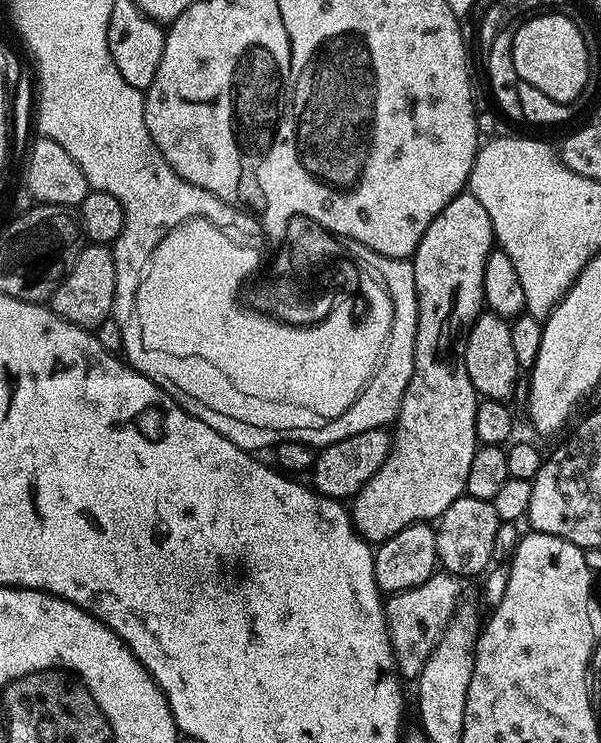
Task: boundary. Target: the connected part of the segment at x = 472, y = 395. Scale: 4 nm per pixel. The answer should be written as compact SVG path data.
M461 194L455 196L454 199L446 205L442 210L442 214L438 214L438 218L434 218L434 222L430 222L430 226L426 230L426 234L422 238L422 242L416 248L416 255L411 257L414 266L414 282L418 290L418 330L416 331L416 345L414 346L414 370L410 382L406 386L406 394L400 403L400 413L396 415L394 421L394 429L391 433L392 446L388 449L388 456L382 462L380 468L370 477L365 484L362 485L360 491L356 493L350 504L350 515L352 524L356 527L357 532L373 546L379 546L385 540L394 538L394 534L398 534L398 530L406 530L406 526L417 522L435 521L444 511L448 509L459 496L465 495L464 487L466 486L466 478L470 474L470 462L474 462L474 454L478 447L478 439L475 430L475 412L478 403L478 393L471 384L470 376L466 370L466 362L464 361L465 340L471 332L471 328L475 326L475 322L485 311L484 303L484 275L488 269L488 258L494 251L494 233L492 231L492 222L490 214L486 212L486 206L482 206L482 202L478 202L478 198L474 198L470 194Z

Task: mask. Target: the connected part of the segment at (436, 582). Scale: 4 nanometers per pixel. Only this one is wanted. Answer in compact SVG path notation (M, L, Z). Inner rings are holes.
M437 570L422 586L414 586L405 592L395 593L384 606L384 617L388 620L388 636L392 640L392 651L401 677L419 673L420 667L428 661L432 648L443 635L444 628L457 607L457 577Z

